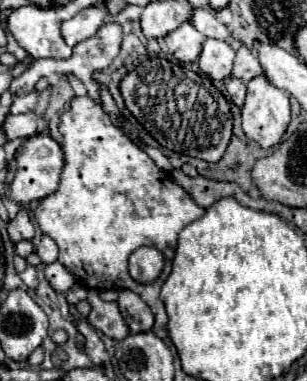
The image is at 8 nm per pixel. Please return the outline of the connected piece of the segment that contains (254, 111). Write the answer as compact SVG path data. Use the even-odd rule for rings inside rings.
M255 76L247 82L247 96L245 96L245 104L241 108L241 116L243 116L245 136L255 140L263 148L273 148L275 144L281 142L281 136L285 134L285 130L289 126L289 118L291 118L289 94L285 90L271 86L265 76Z

